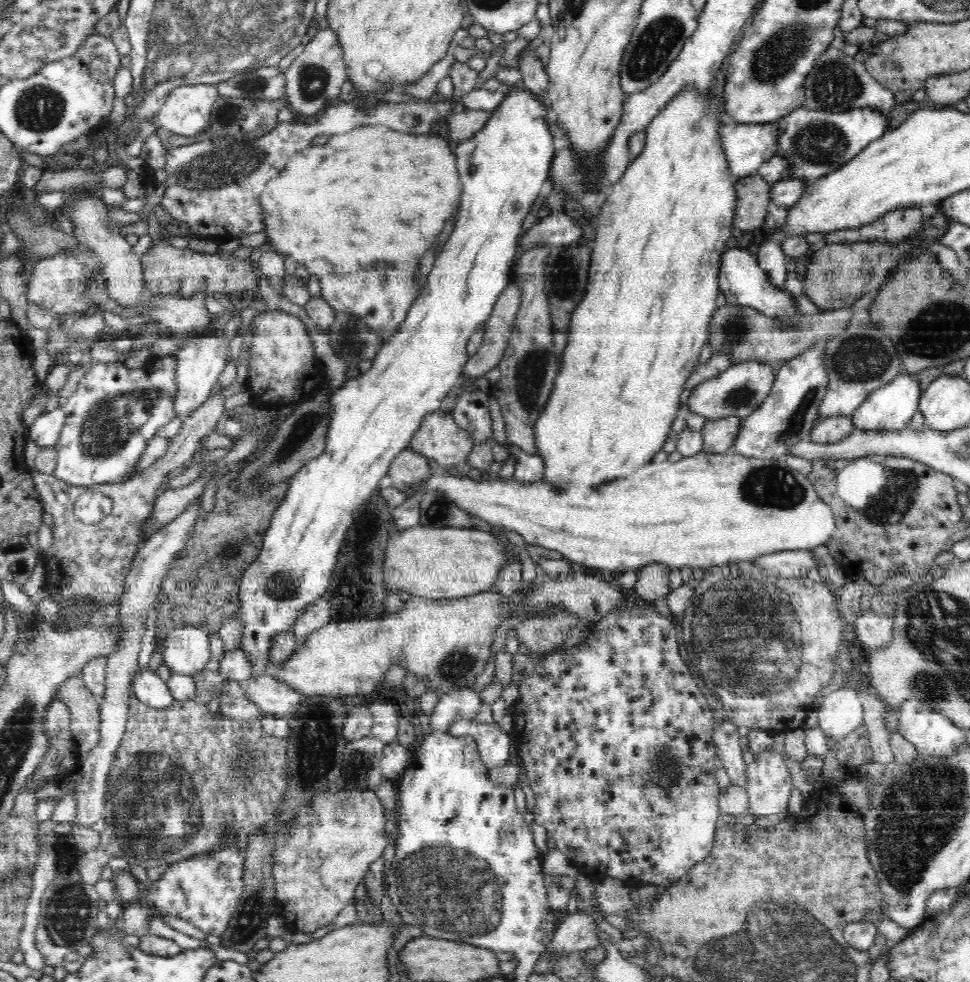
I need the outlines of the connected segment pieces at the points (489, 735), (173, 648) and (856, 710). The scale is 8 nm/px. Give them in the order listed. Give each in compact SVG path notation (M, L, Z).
M461 719L448 728L452 736L470 736L476 741L482 764L490 769L509 761L511 737L496 722L481 723L480 720Z
M200 627L176 628L164 640L163 664L173 673L193 675L210 660L209 634Z
M846 685L824 697L819 710L819 727L827 738L840 740L864 724L860 694Z

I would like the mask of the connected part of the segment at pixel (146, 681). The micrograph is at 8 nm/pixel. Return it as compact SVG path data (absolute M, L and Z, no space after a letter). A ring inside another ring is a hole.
M139 668L131 686L134 696L148 707L166 709L174 704L174 697L166 681L149 668Z

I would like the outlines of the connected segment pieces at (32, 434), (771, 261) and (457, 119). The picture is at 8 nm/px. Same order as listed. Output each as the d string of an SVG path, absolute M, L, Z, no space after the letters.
M60 406L52 411L44 411L29 427L29 438L38 446L56 446L56 440L62 432L65 422L65 411Z
M768 239L759 246L755 256L759 265L766 271L770 283L784 289L786 274L788 274L786 269L788 258L783 253L781 243Z
M460 109L447 120L449 123L450 138L461 143L472 139L484 125L488 123L493 112L488 110Z

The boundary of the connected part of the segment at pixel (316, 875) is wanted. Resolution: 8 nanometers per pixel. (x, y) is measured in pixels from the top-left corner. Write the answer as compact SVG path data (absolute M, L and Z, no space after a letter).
M373 790L346 791L346 794L318 794L310 806L298 808L296 822L288 826L288 840L280 832L276 838L276 848L272 852L274 870L272 877L276 881L276 898L282 906L278 914L282 916L288 932L313 933L319 927L326 926L340 914L350 900L354 890L368 872L369 866L382 857L386 850L389 835L386 832L385 806Z

